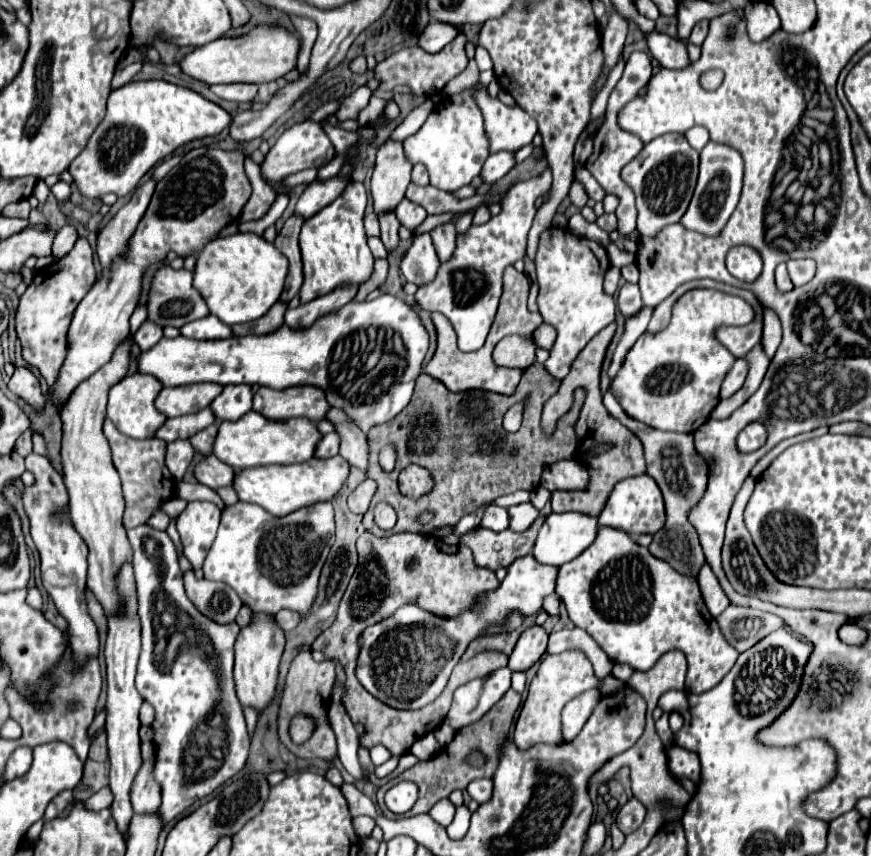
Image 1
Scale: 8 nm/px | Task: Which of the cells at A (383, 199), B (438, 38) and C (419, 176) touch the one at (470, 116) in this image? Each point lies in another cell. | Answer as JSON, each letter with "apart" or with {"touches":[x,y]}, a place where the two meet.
{"A":{"touches":[405,153]},"B":"apart","C":{"touches":[426,169]}}

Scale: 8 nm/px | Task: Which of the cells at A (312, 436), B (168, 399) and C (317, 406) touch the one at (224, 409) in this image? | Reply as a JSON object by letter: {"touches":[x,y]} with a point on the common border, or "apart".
{"A":{"touches":[235,419]},"B":{"touches":[217,397]},"C":{"touches":[251,400]}}

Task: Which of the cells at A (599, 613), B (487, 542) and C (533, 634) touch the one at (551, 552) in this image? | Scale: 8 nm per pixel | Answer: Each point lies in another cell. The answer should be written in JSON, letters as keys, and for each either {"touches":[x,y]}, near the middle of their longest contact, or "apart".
{"A":{"touches":[582,552]},"B":{"touches":[536,534]},"C":"apart"}

